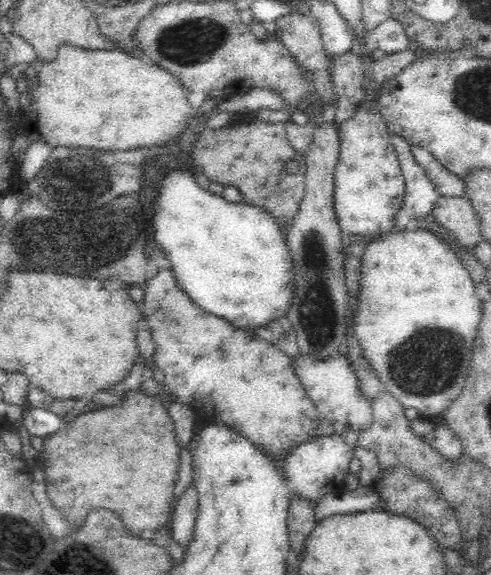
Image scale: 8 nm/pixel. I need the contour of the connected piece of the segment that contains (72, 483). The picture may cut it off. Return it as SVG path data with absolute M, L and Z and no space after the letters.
M139 391L127 392L124 405L104 407L92 413L76 417L72 423L64 423L58 432L42 438L39 458L44 463L44 485L47 504L57 509L69 523L69 530L82 527L92 509L104 507L120 515L126 529L133 536L145 536L168 523L174 499L174 485L178 479L178 451L174 422L162 406L159 397Z

